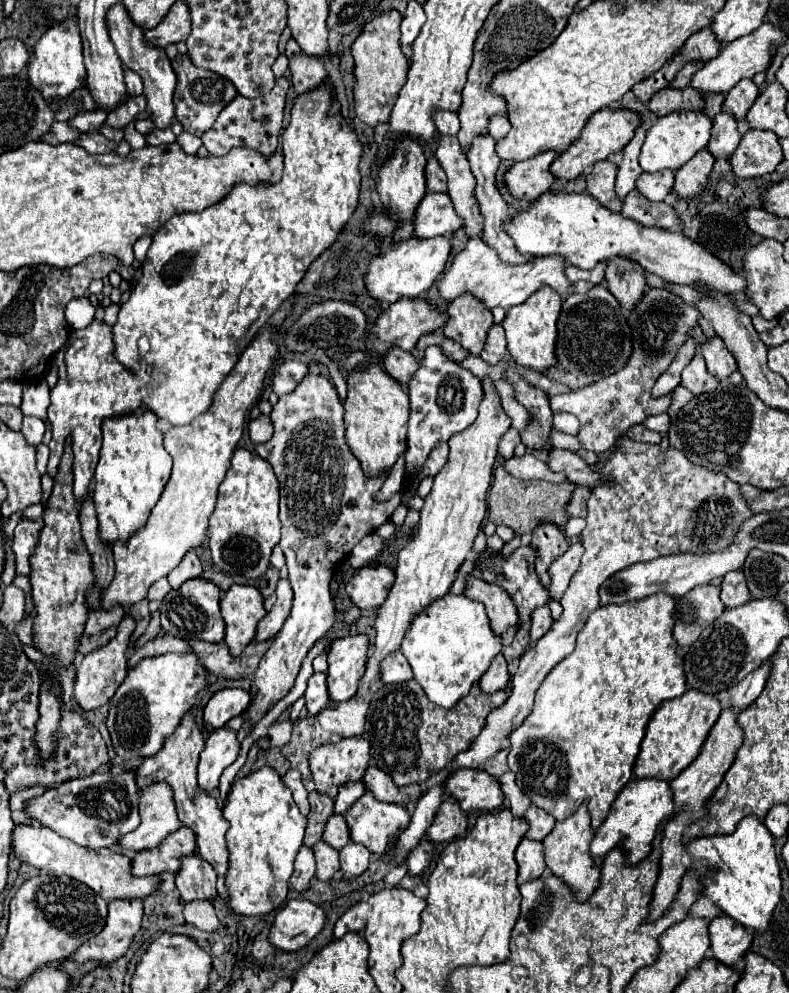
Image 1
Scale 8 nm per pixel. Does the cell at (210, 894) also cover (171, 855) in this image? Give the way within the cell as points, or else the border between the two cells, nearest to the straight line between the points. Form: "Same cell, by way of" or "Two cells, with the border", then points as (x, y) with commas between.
Two cells, with the border (175, 875), (177, 875), (177, 872), (179, 872), (179, 870), (181, 869), (183, 858), (194, 856), (196, 853), (198, 853)

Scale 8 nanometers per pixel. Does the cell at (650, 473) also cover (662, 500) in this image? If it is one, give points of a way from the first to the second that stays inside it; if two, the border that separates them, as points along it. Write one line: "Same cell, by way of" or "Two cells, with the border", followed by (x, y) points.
Same cell, by way of (656, 486)

